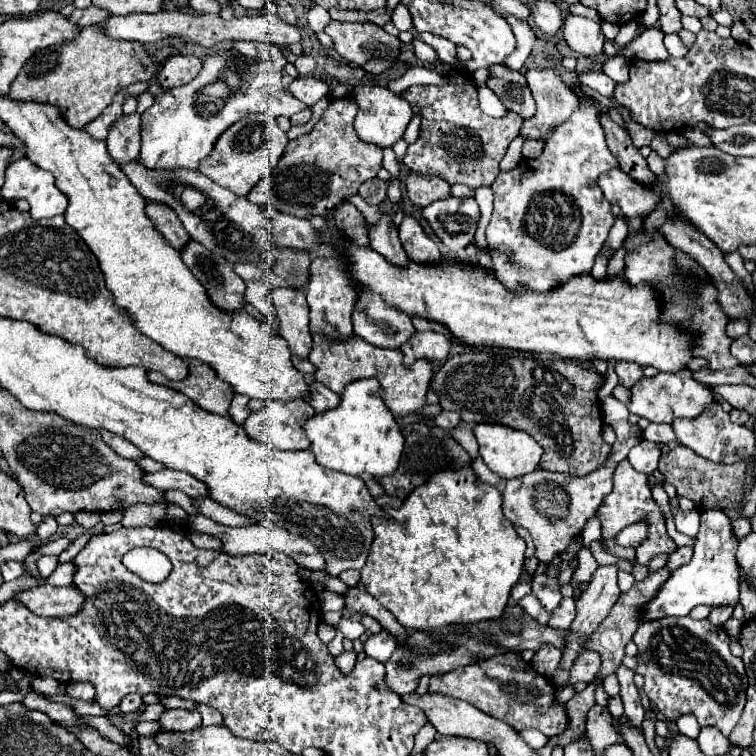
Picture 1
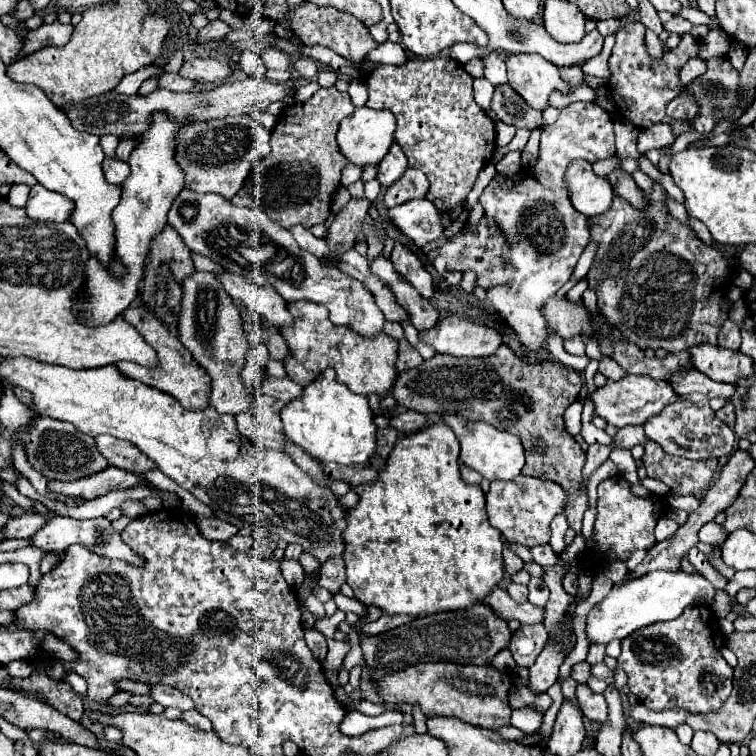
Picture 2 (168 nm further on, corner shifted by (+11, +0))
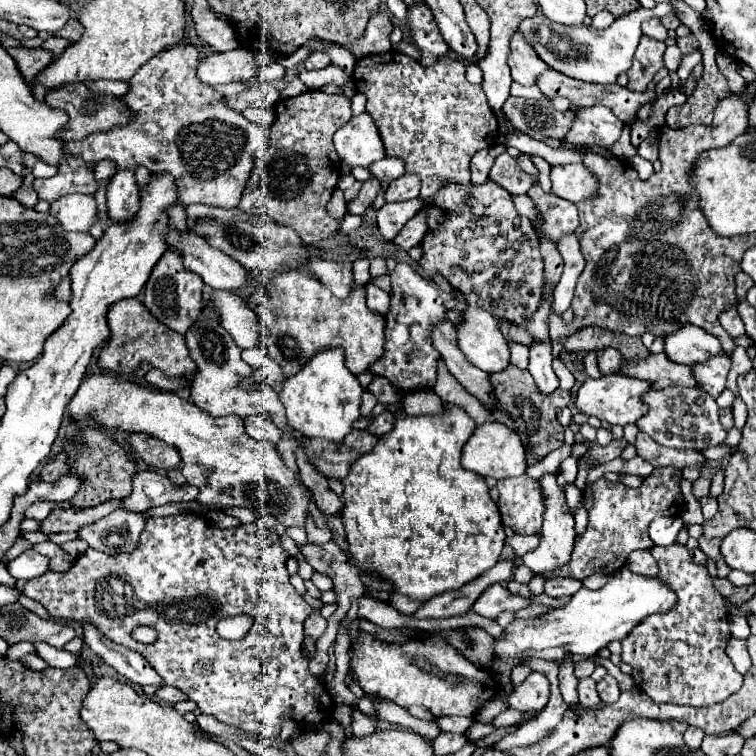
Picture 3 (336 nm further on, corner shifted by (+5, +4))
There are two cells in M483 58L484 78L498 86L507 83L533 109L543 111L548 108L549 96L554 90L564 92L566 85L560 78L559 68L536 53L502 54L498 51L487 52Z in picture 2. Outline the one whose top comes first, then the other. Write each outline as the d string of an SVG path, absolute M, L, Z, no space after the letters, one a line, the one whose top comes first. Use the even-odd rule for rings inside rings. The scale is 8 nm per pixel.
M490 51L485 55L483 58L485 65L483 77L494 86L507 83L507 68L504 54L498 51Z
M536 53L504 54L507 68L507 86L511 87L533 109L548 108L549 96L554 90L564 92L566 85L559 68Z

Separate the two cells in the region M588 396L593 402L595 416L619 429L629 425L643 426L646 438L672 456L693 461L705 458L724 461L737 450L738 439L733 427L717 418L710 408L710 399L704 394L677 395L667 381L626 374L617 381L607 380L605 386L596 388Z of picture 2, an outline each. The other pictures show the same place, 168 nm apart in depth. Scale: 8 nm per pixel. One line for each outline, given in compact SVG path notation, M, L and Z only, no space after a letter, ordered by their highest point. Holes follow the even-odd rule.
M628 374L617 381L607 380L605 386L596 388L588 396L593 402L595 416L604 418L608 425L619 429L623 428L623 426L641 425L644 421L648 421L649 418L660 414L667 404L671 404L677 399L677 394L669 382Z
M691 393L677 395L676 401L667 404L657 416L641 424L646 438L656 442L667 454L693 461L705 458L727 460L737 450L737 436L734 429L721 422L710 408L710 399L704 394Z

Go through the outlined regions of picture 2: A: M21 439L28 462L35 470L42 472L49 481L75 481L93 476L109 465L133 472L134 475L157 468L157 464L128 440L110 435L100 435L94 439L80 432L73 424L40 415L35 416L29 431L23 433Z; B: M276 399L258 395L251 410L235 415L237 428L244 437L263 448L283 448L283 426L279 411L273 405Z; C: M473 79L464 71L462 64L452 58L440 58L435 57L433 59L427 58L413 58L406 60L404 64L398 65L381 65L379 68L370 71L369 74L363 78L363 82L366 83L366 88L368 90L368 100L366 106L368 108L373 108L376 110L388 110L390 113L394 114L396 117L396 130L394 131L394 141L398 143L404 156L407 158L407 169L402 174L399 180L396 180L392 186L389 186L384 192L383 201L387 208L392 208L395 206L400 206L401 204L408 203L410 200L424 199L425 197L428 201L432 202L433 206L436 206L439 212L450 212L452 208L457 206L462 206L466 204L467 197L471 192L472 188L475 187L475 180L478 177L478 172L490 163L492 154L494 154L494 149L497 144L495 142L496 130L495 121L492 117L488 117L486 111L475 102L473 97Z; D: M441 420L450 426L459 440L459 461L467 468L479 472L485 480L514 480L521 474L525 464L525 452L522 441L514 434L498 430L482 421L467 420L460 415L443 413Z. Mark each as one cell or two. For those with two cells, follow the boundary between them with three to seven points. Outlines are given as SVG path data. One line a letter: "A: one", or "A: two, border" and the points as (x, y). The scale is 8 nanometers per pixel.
A: two, border (95, 439), (95, 448), (109, 464)
B: one
C: two, border (407, 167), (419, 169), (427, 178), (428, 187), (425, 196)
D: one

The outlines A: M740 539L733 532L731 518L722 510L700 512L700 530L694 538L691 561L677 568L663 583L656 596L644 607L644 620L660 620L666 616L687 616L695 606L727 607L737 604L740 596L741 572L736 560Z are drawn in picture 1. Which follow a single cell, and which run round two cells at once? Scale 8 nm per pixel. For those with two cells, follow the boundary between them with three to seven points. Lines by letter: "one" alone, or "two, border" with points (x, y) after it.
A: one

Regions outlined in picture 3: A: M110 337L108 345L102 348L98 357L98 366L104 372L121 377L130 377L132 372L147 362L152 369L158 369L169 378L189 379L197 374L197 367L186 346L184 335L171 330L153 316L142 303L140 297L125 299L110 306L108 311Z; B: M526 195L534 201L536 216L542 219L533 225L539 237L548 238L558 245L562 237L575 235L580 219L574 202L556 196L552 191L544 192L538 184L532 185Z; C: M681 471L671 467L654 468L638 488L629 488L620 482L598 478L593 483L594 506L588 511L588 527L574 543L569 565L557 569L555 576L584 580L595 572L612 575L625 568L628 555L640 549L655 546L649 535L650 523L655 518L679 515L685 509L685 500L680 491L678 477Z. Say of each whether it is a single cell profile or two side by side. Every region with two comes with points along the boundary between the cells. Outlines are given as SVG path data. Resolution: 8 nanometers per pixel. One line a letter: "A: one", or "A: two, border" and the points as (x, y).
A: one
B: one
C: one

